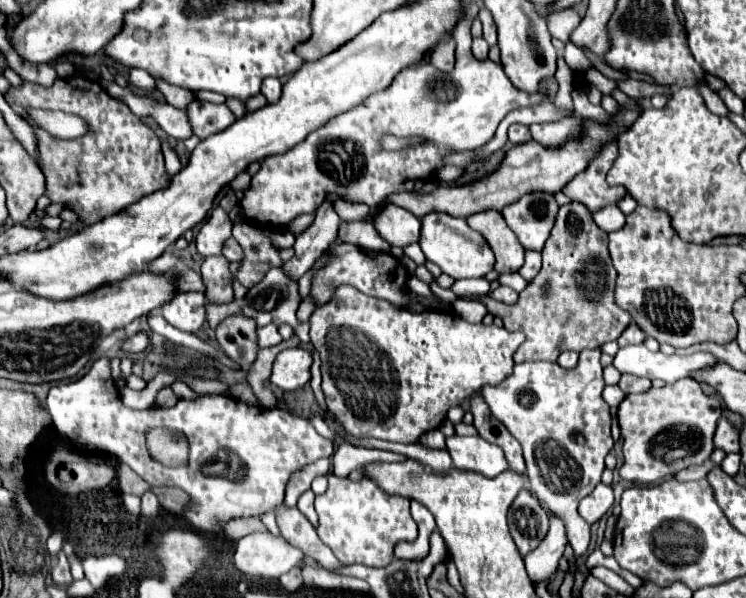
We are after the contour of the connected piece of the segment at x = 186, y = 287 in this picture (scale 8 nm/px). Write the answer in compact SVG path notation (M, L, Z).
M184 271L182 279L178 281L180 291L206 291L206 283L202 283L202 273Z

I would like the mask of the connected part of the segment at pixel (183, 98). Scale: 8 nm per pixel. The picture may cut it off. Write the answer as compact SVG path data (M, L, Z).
M156 79L156 87L166 97L166 101L178 109L186 109L186 105L194 99L194 95L188 89L178 89L174 85L166 85L164 81L158 81L158 79Z

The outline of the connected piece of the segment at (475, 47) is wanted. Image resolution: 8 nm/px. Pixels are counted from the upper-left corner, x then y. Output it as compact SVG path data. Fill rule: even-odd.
M482 37L474 39L474 43L472 43L472 55L476 59L480 59L480 61L484 61L488 57L488 43Z

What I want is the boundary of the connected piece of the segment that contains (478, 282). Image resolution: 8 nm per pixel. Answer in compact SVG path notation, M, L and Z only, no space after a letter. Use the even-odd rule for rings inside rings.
M464 279L454 283L456 297L468 297L468 295L490 295L490 283L486 279Z

